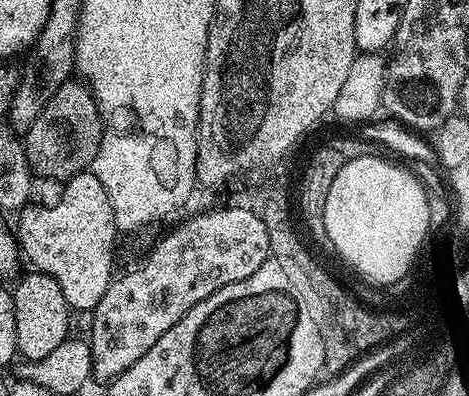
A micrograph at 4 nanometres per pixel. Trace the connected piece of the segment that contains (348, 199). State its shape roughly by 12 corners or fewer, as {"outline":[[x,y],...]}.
{"outline":[[347,161],[327,193],[334,252],[397,284],[430,235],[425,185]]}

